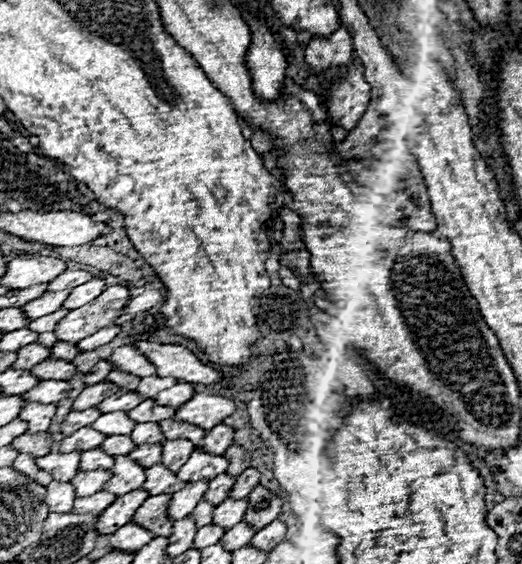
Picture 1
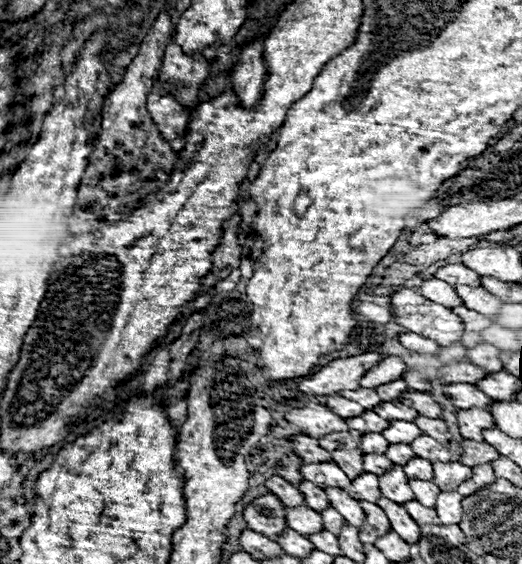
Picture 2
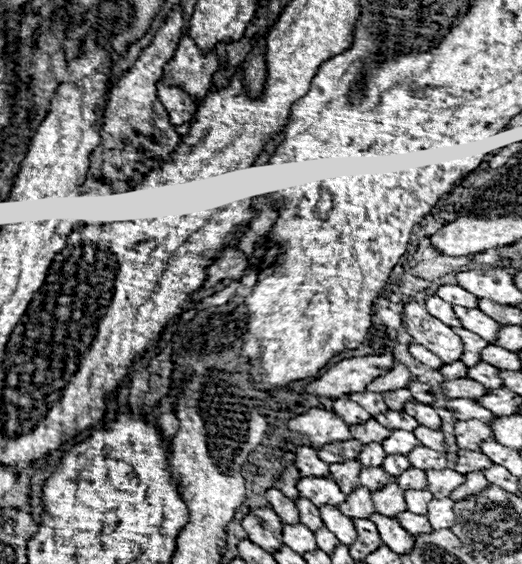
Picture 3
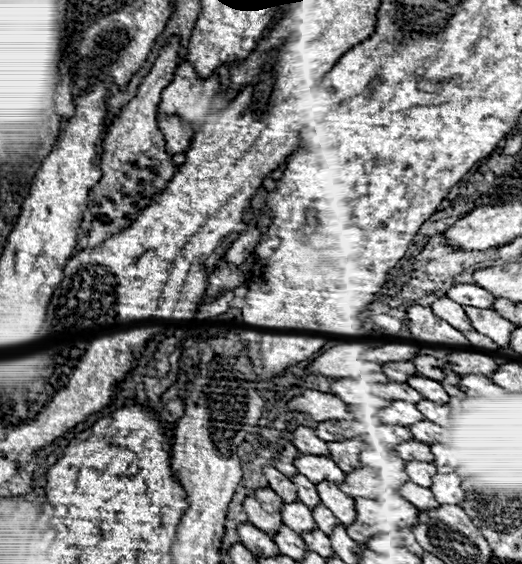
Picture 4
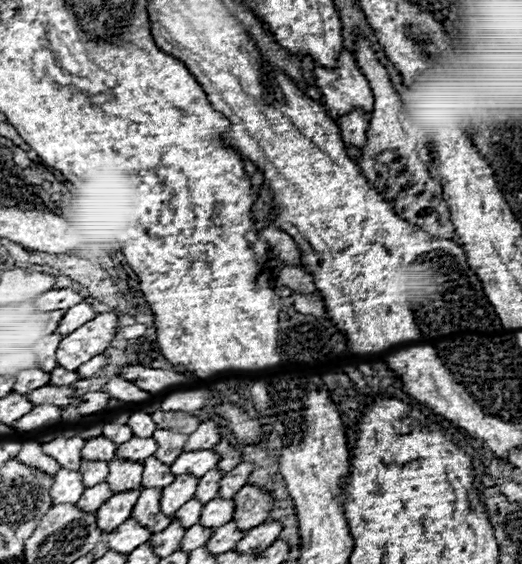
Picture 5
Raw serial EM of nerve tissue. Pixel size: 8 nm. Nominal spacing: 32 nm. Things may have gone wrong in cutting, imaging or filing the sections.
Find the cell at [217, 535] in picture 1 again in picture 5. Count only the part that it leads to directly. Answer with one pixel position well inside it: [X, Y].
[195, 537]

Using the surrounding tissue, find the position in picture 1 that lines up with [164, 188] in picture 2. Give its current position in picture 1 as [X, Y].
[354, 180]

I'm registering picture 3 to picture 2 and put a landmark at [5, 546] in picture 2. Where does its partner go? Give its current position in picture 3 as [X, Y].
[10, 556]

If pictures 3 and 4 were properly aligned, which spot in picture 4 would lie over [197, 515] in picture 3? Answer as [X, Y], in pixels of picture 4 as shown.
[197, 501]

